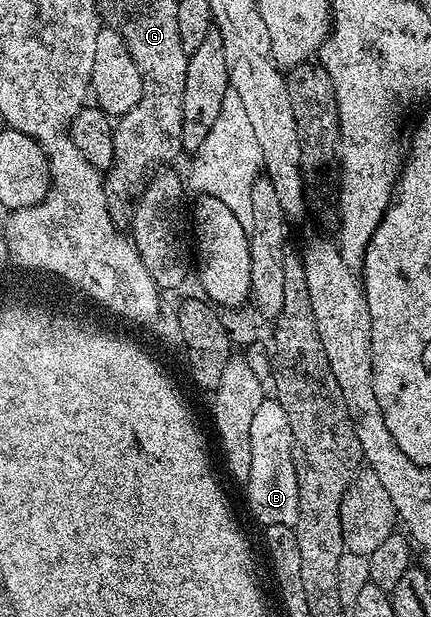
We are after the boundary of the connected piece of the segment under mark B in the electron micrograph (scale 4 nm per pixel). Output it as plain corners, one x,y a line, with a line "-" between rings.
275,399
259,403
259,411
255,411
255,419
251,422
251,475
244,489
249,509
262,526
296,526
299,519
299,483
293,462
291,423
287,423
287,411
283,411

